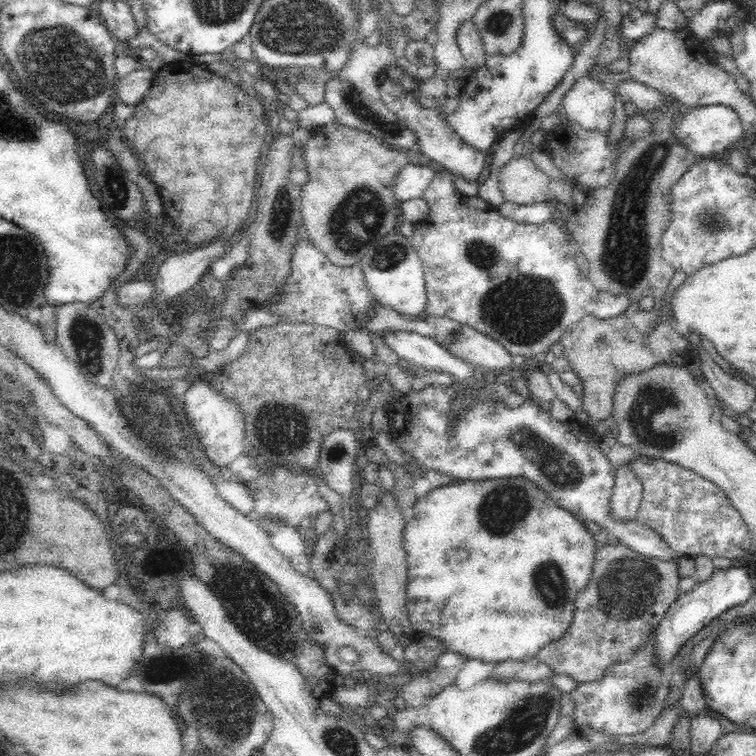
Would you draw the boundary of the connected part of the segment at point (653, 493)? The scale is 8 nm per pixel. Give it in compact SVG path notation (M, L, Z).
M638 457L627 462L634 478L641 482L643 490L636 521L648 530L657 532L661 538L679 555L695 558L704 554L711 559L740 558L753 549L753 539L747 524L737 508L732 505L726 493L712 481L662 458Z

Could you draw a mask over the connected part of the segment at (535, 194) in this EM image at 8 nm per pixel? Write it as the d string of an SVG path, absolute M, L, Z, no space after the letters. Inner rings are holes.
M514 155L499 172L499 187L506 201L519 205L546 202L549 177L526 155Z

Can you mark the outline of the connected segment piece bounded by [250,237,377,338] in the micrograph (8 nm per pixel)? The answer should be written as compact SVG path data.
M298 237L290 258L290 272L282 284L282 290L266 302L253 303L253 309L264 309L276 316L276 323L284 325L312 325L334 329L340 336L367 326L370 310L374 310L377 301L365 284L360 265L347 268L334 266L318 250L309 238Z

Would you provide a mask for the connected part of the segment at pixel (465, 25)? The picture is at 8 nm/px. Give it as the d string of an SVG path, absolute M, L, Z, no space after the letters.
M468 19L457 26L455 42L461 50L466 67L475 69L484 65L486 54L476 25Z

